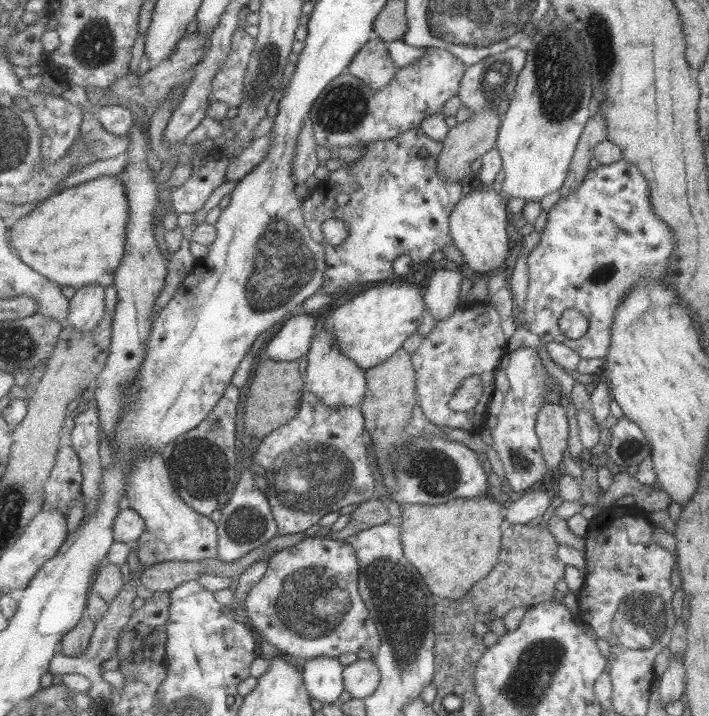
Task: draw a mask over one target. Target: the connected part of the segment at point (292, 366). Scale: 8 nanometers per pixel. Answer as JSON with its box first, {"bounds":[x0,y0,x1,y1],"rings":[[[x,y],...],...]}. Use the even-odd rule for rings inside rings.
{"bounds":[245,356,309,440],"rings":[[[265,356],[257,369],[254,384],[248,394],[245,412],[245,430],[264,440],[274,430],[287,426],[299,417],[303,409],[303,399],[309,392],[300,362],[273,360]]]}

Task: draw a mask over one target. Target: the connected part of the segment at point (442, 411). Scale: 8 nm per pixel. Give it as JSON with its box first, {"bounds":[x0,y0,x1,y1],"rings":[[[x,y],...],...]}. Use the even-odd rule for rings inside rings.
{"bounds":[413,302,509,432],"rings":[[[479,302],[473,306],[460,307],[448,318],[438,321],[435,329],[413,354],[419,375],[420,406],[433,427],[461,428],[470,432],[475,432],[474,428],[478,426],[482,427],[488,402],[494,393],[494,370],[501,364],[501,358],[508,354],[509,340],[503,334],[500,321],[498,309],[490,303]],[[480,315],[486,315],[488,322],[478,323],[476,318]],[[470,376],[478,376],[482,380],[483,396],[469,412],[455,412],[448,407],[448,402],[461,383]]]}

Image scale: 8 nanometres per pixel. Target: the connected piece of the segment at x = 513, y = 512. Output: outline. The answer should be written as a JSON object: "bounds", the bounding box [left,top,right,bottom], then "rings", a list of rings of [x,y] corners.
{"bounds":[505,491,553,525],"rings":[[[530,491],[514,496],[511,504],[505,506],[505,525],[527,525],[530,520],[542,517],[552,504],[552,500],[553,498],[550,498],[546,492]]]}

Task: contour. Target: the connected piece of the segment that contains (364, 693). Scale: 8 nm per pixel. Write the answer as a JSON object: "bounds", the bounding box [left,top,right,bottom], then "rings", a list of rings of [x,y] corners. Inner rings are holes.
{"bounds":[345,658,383,699],"rings":[[[374,658],[360,659],[345,670],[347,691],[353,697],[367,699],[372,696],[383,681],[383,672]]]}

